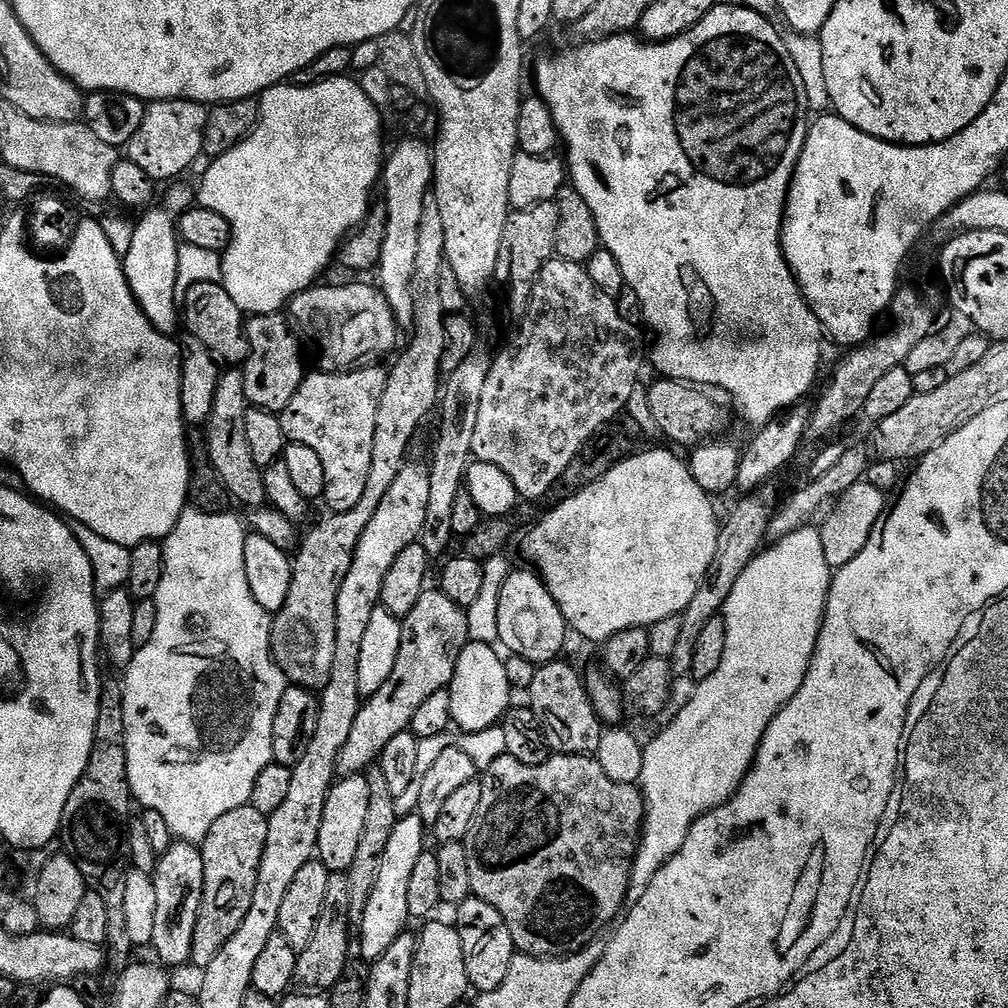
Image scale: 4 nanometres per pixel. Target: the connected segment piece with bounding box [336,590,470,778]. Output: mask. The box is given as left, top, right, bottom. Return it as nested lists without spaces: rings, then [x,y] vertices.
[[[426,590],[422,598],[418,598],[414,610],[402,618],[402,646],[398,646],[398,662],[394,662],[390,678],[386,678],[378,694],[361,703],[358,718],[354,718],[350,738],[346,746],[342,746],[342,754],[338,754],[337,777],[367,773],[379,761],[389,742],[411,725],[418,706],[422,706],[430,694],[451,685],[458,658],[470,642],[467,618],[467,611],[450,602],[444,592]]]

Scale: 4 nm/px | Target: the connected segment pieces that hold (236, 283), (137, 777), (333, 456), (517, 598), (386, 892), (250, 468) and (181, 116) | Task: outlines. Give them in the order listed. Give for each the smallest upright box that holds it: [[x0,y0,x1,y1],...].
[[198,75,386,316],[122,507,290,846],[279,366,387,514],[498,570,570,666],[358,814,426,962],[206,366,268,510],[127,100,208,182]]

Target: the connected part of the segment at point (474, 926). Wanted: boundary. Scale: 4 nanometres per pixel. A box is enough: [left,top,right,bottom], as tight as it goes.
[454,895,518,993]

